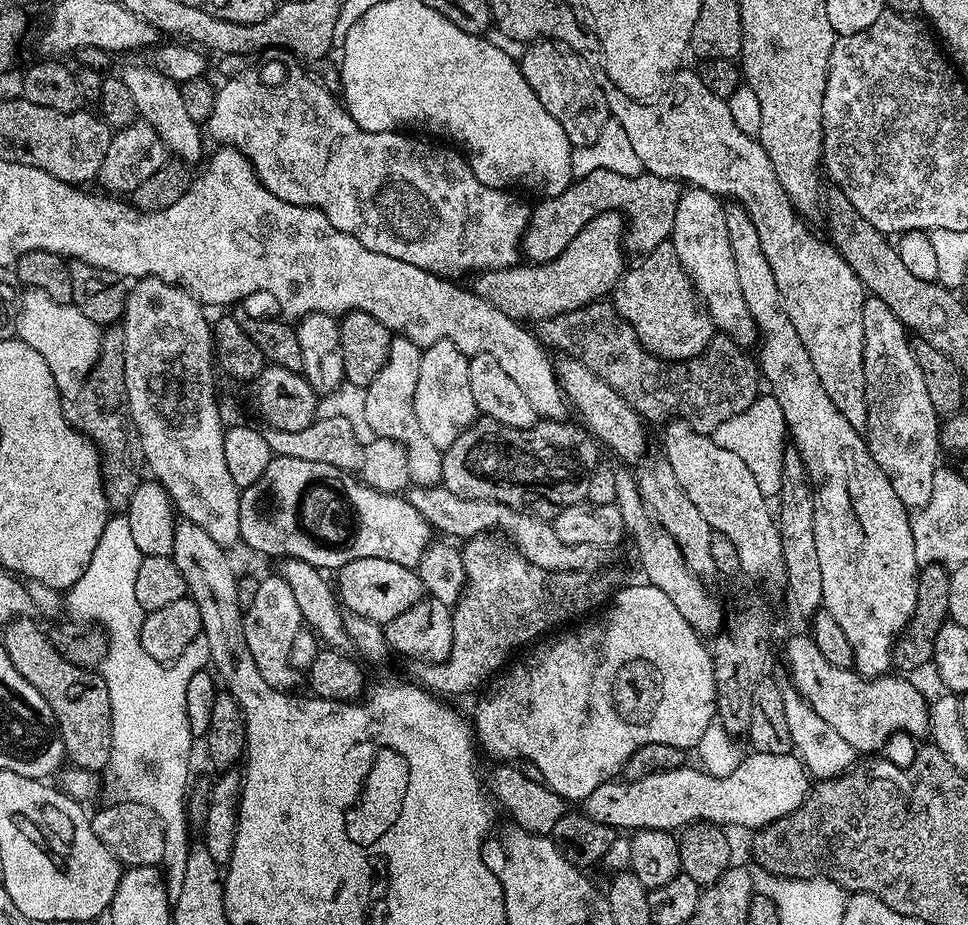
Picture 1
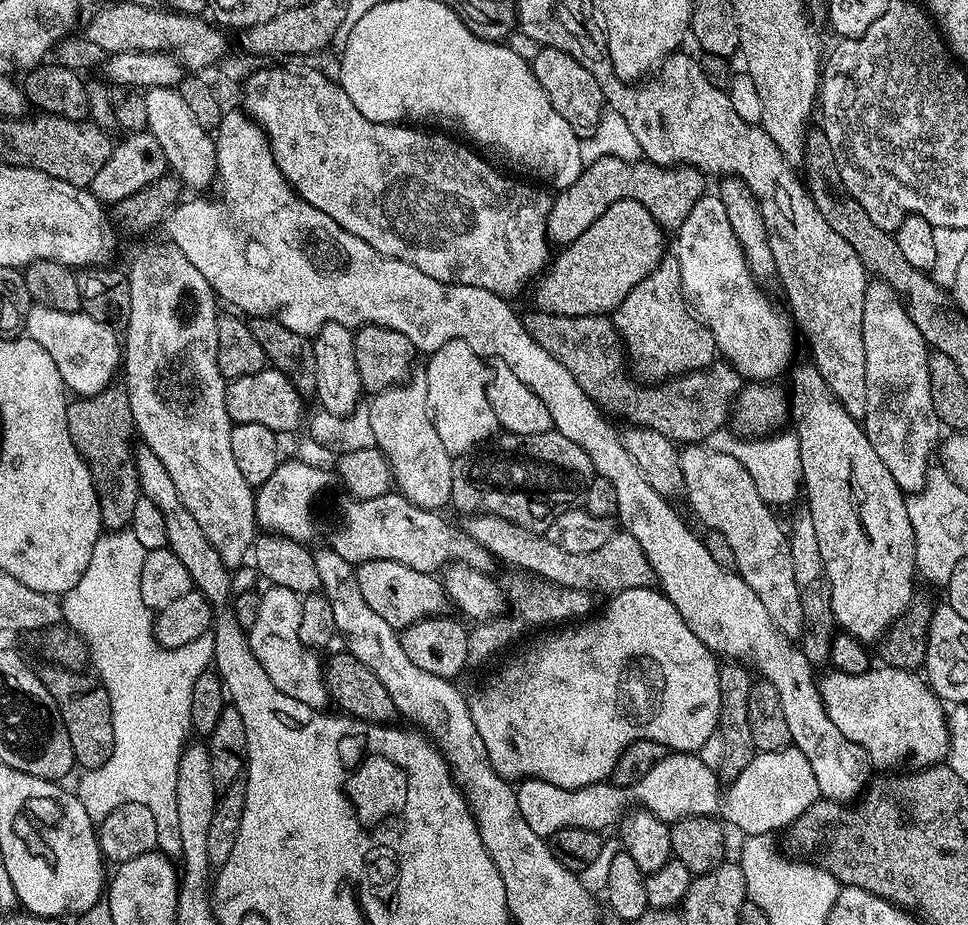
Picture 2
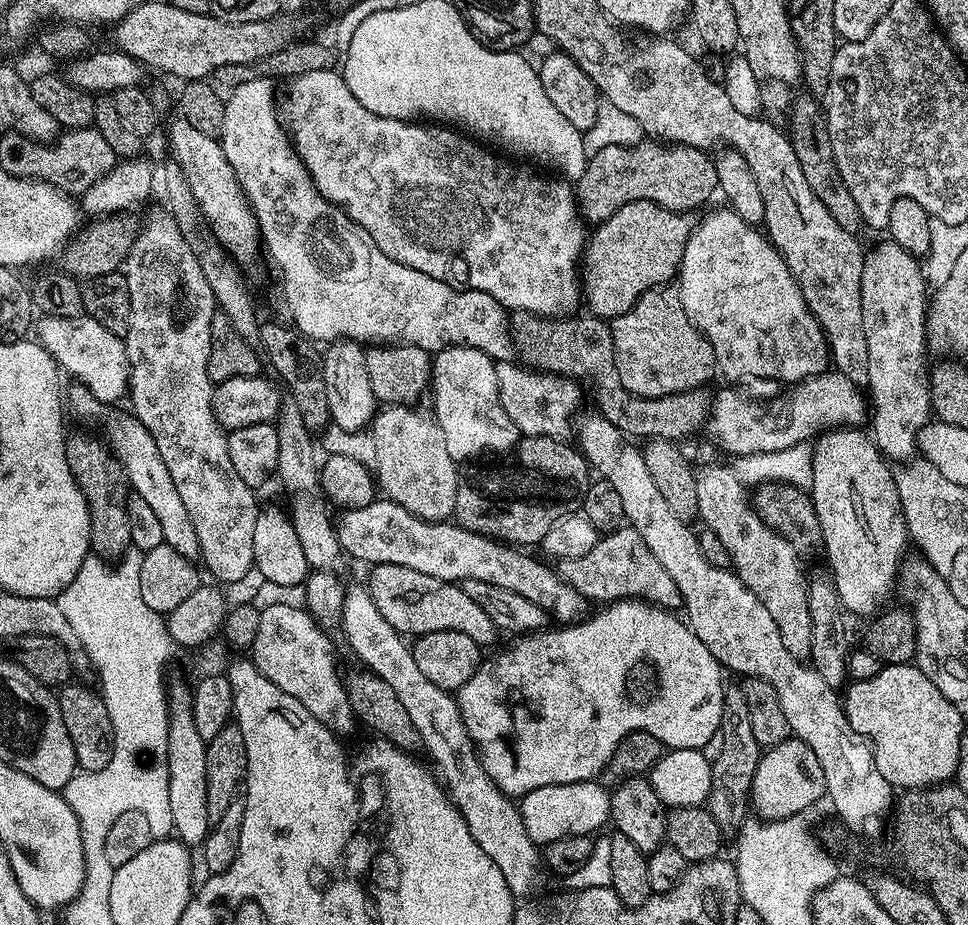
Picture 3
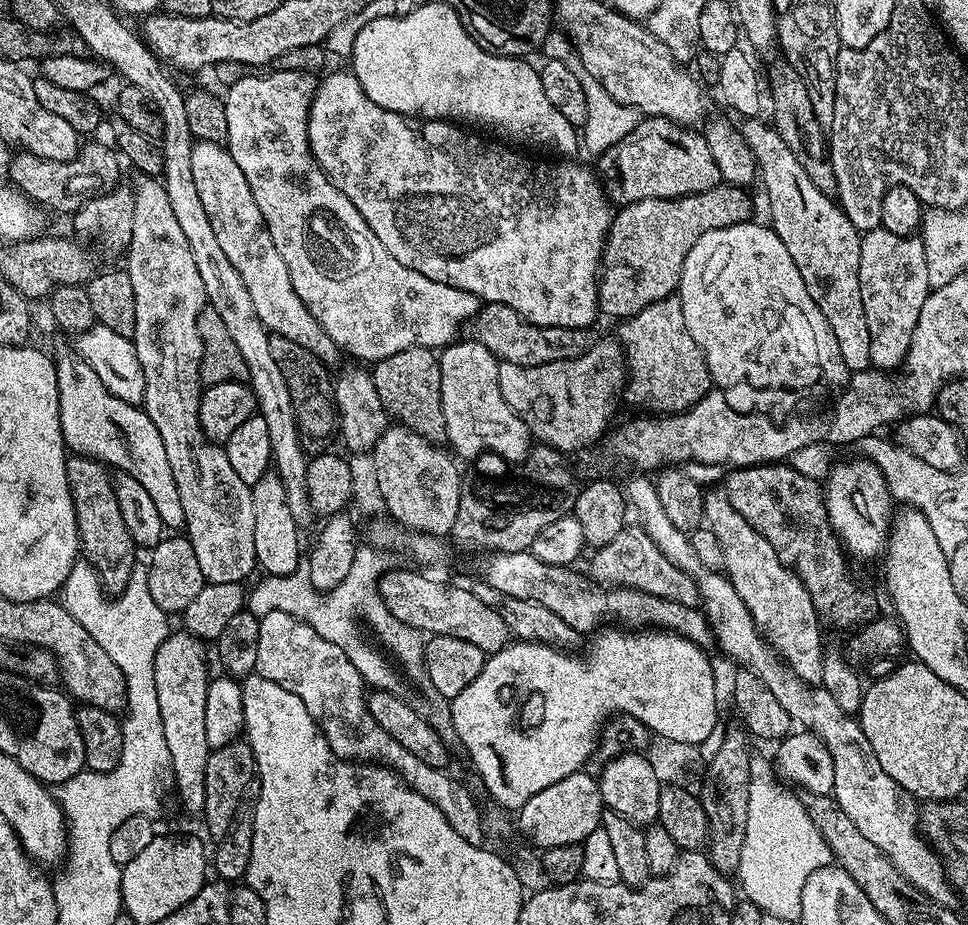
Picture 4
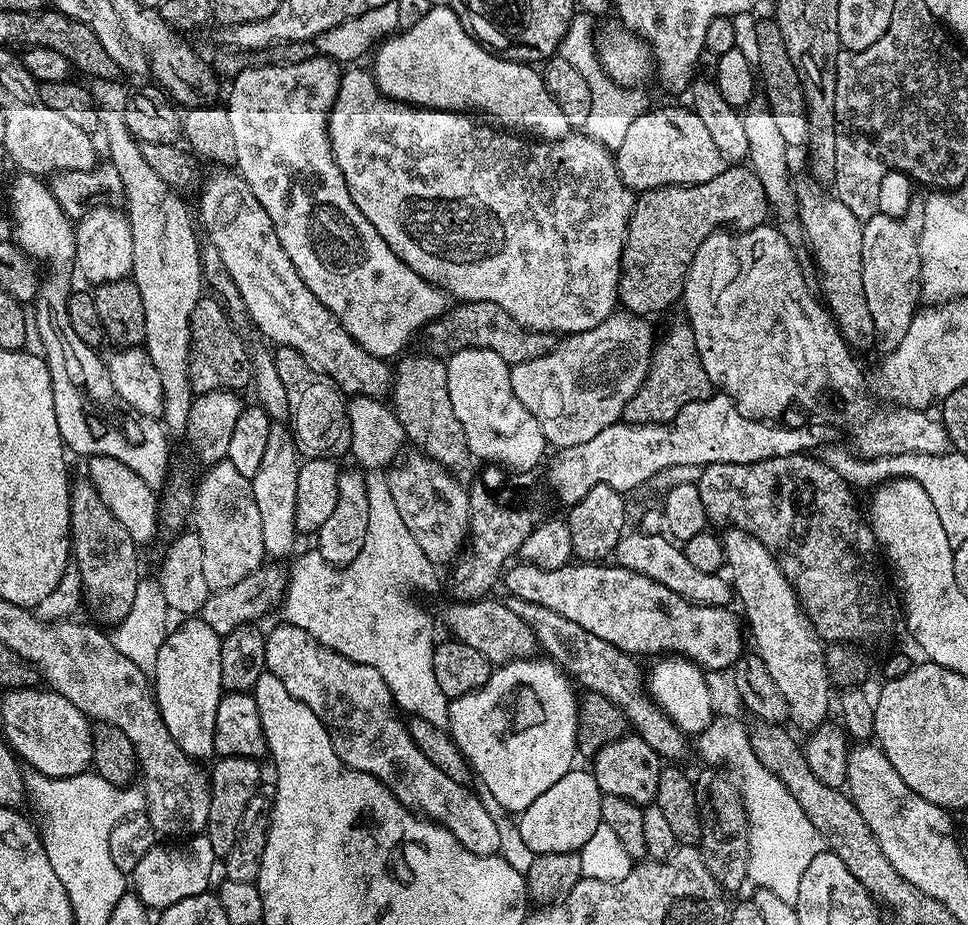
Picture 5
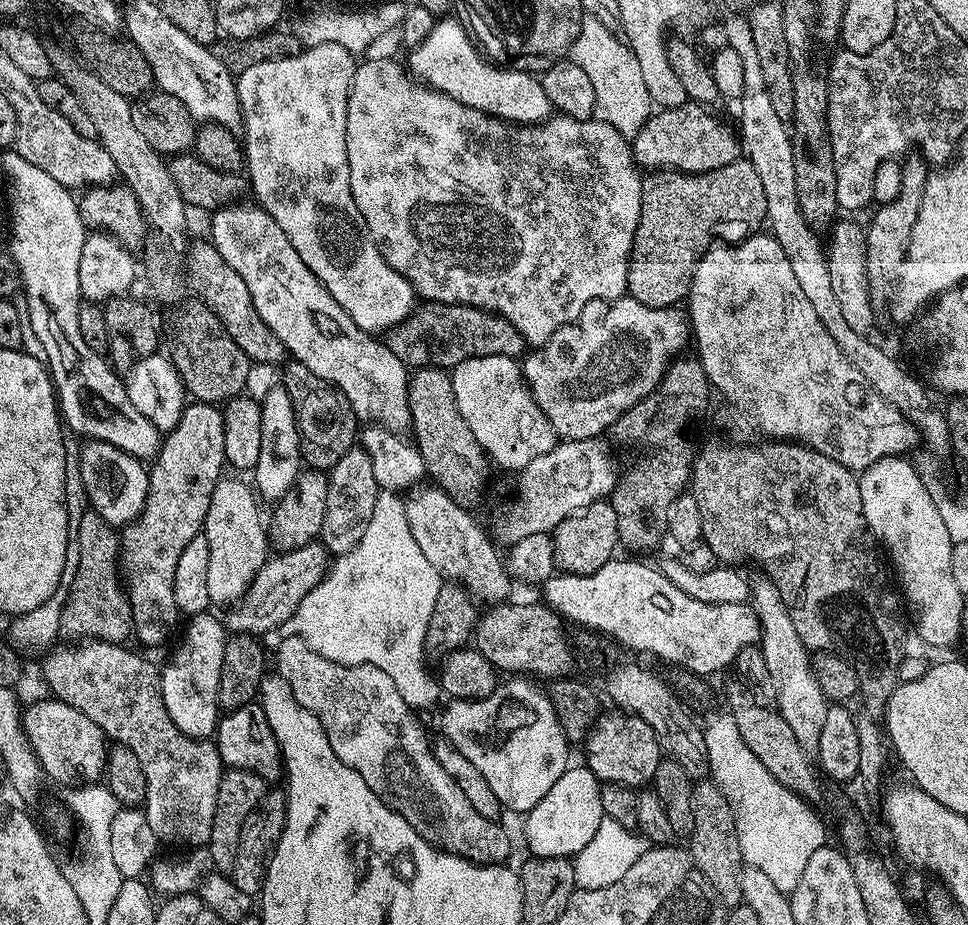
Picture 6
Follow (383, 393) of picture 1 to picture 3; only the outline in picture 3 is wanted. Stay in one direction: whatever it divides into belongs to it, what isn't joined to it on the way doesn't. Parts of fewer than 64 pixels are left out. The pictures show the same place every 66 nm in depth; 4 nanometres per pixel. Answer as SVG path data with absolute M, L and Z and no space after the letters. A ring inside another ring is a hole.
M390 404L372 417L374 479L387 499L410 510L418 519L443 521L456 511L458 464L446 451L446 438L442 438L435 419L416 410L406 404Z

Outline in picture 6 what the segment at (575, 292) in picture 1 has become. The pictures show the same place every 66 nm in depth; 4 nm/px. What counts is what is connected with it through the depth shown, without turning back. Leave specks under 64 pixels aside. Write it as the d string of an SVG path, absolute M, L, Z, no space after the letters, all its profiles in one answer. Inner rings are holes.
M746 158L709 172L652 170L641 179L640 185L642 202L632 257L628 260L627 295L646 306L670 308L679 305L688 295L696 264L709 248L717 242L735 244L747 240L749 236L761 231L766 220L766 193L762 191L758 170L754 170L754 166Z

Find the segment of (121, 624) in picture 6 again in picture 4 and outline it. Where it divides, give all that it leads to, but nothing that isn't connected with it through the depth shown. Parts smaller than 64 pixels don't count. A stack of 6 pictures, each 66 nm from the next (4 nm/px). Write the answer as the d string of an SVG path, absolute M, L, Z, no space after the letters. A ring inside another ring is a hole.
M69 455L66 462L66 482L74 502L74 514L78 522L80 550L83 559L100 576L104 591L118 594L130 582L130 574L138 567L138 549L126 530L122 509L118 507L116 485L109 469L91 456Z

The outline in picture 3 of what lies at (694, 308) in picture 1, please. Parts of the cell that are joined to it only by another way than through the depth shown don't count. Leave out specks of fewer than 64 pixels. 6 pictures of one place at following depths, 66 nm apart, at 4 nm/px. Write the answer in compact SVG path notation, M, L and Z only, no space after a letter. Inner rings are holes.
M661 286L646 290L634 302L634 306L626 314L615 316L610 321L612 337L614 338L614 362L618 370L618 378L622 378L622 386L631 396L642 398L662 398L679 392L689 392L695 388L703 388L708 379L717 375L716 359L710 342L690 322L686 310L682 306L680 289L676 286Z

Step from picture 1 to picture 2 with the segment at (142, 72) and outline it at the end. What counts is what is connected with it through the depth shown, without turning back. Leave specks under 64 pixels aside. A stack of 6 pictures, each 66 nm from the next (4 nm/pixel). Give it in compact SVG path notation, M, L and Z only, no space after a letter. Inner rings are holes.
M149 88L143 93L146 106L146 131L162 146L169 169L179 178L181 185L188 188L213 187L216 180L216 142L209 129L198 126L194 114L182 102L176 88Z

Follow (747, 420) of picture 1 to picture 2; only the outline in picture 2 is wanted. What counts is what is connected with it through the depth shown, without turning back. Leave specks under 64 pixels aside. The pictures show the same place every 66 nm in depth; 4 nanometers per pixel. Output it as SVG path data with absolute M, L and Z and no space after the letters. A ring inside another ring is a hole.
M721 430L710 434L706 442L707 447L738 458L738 462L746 466L750 478L754 478L754 486L758 486L758 494L762 494L762 498L770 506L790 503L795 498L796 491L798 493L801 491L804 479L800 447L795 431L780 430L775 434L761 435L759 438L744 438L748 440L739 440L734 433L728 431Z

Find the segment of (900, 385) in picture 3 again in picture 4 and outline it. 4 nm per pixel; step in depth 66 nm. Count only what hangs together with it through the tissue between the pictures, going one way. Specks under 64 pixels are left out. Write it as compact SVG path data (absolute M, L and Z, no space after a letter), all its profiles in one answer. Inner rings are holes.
M882 227L864 232L860 238L858 286L862 290L862 310L866 310L866 326L870 326L871 367L876 370L899 369L910 350L910 338L914 338L914 326L918 326L922 302L926 302L930 291L923 239L915 235L892 234L890 230Z

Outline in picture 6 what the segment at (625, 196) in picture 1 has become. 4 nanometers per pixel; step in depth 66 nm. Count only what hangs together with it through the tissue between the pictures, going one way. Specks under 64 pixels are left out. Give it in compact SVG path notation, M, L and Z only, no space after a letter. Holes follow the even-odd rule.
M686 102L677 108L666 108L648 117L638 134L631 137L632 159L644 170L673 172L709 172L741 159L742 145L737 133L724 124L700 116L701 105Z

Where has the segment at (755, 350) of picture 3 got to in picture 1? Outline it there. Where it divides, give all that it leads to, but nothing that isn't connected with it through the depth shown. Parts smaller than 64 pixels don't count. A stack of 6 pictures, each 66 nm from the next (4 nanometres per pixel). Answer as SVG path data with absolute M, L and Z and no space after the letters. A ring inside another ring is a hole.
M695 186L681 191L670 243L678 254L681 269L708 309L713 325L741 346L755 345L758 340L756 324L746 310L746 298L742 298L742 290L738 287L738 273L734 271L734 253L730 250L730 238L726 234L721 197Z

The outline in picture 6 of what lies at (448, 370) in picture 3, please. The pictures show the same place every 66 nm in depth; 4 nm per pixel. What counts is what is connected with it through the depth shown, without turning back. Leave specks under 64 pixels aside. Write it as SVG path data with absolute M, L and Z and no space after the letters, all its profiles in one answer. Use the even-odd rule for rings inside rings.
M510 356L466 358L458 367L451 369L454 398L466 426L482 446L484 455L493 465L519 470L530 466L534 458L542 458L558 443L552 423L542 414L538 402L528 389L521 365Z

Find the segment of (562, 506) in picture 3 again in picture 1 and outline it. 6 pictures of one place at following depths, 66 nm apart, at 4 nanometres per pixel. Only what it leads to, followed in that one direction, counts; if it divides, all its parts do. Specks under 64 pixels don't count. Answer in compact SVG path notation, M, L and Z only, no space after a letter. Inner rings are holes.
M478 418L466 429L462 434L458 434L458 438L454 438L454 442L449 448L443 449L442 452L442 474L440 479L443 487L450 490L450 494L458 494L458 498L474 498L475 500L497 500L503 504L508 504L512 508L521 510L535 509L537 504L539 515L544 518L551 517L554 510L565 508L566 506L574 506L575 504L583 504L588 499L588 487L590 486L590 474L598 466L596 460L596 448L598 444L595 439L583 427L572 424L573 422L565 422L563 420L546 420L537 419L533 428L515 428L514 426L506 426L502 422L491 418Z

